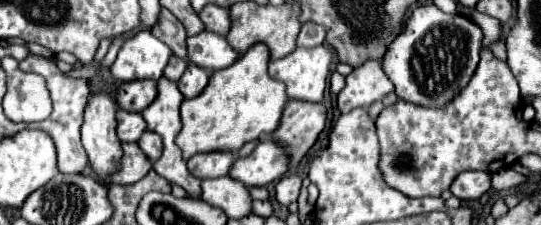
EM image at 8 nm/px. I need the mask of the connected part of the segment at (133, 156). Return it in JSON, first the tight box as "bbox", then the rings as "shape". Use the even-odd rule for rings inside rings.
{"bbox":[110,143,152,185],"shape":[[[122,143],[120,167],[110,175],[110,183],[130,185],[142,179],[152,169],[152,163],[144,157],[136,143]]]}

